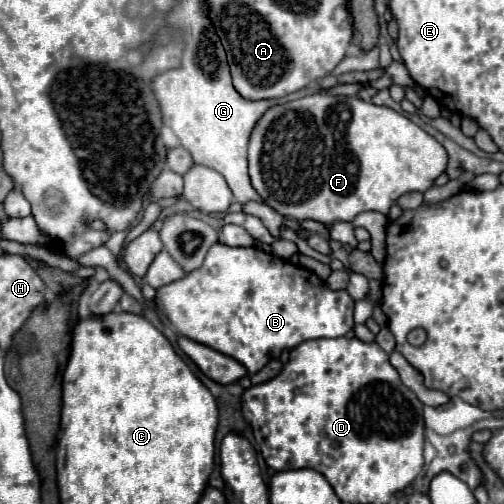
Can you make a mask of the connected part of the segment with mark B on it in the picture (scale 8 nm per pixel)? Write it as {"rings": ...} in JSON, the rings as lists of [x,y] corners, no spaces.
{"rings":[[[215,243],[201,269],[191,271],[181,281],[173,281],[161,289],[153,299],[157,309],[177,327],[183,337],[203,343],[223,355],[239,361],[249,375],[261,371],[271,359],[279,357],[283,349],[293,349],[307,339],[343,337],[353,329],[353,299],[347,291],[333,291],[313,271],[295,263],[283,261],[273,253],[257,247],[229,247]]]}

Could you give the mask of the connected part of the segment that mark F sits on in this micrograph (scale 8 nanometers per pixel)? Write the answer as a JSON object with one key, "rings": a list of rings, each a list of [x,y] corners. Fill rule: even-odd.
{"rings":[[[307,95],[271,107],[255,125],[249,141],[249,177],[255,191],[283,217],[315,219],[323,223],[353,221],[363,211],[387,215],[389,207],[405,193],[425,193],[447,169],[445,147],[405,115],[377,107],[359,97]]]}

